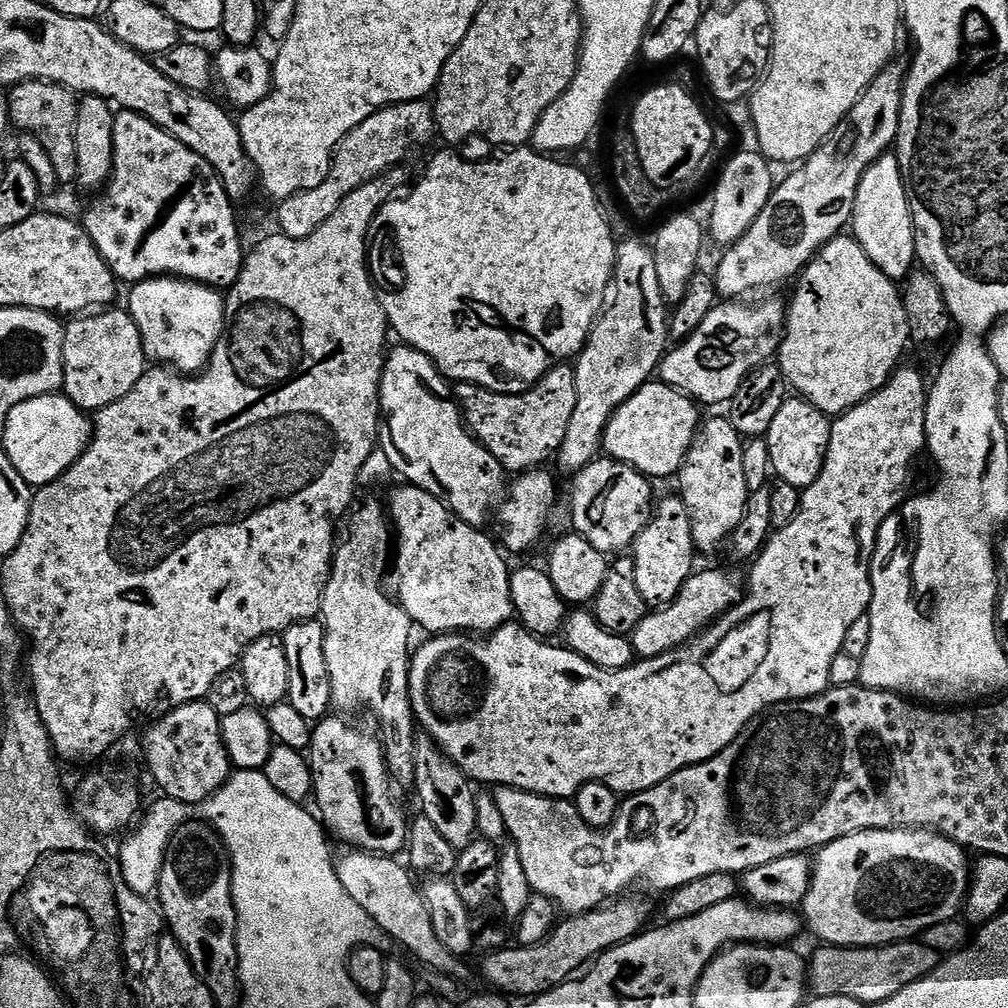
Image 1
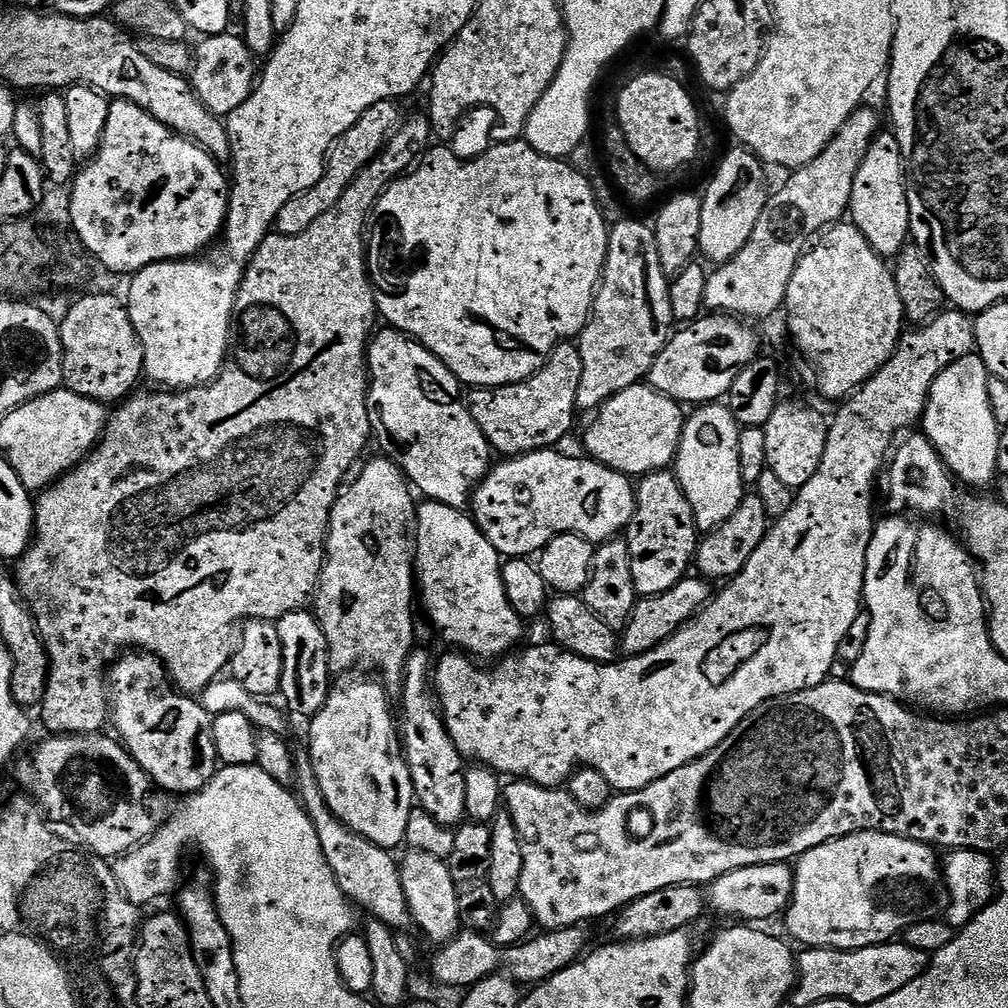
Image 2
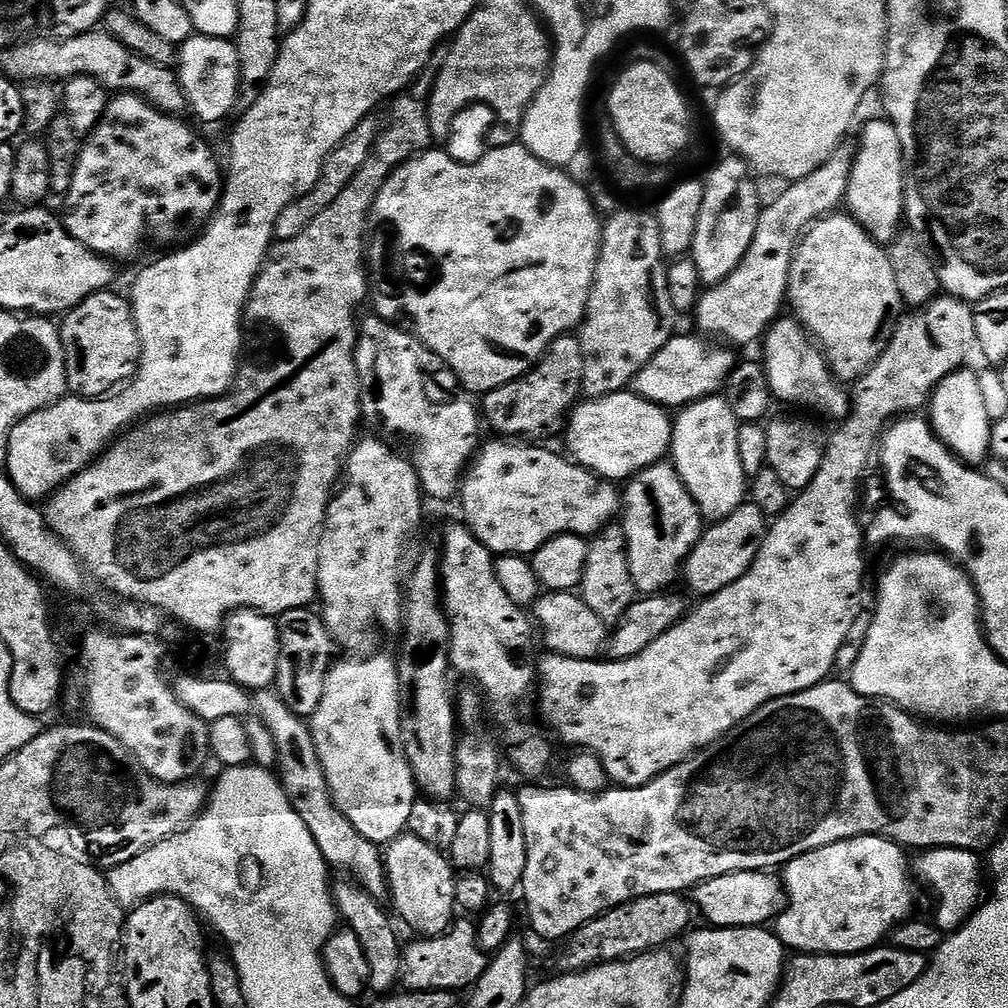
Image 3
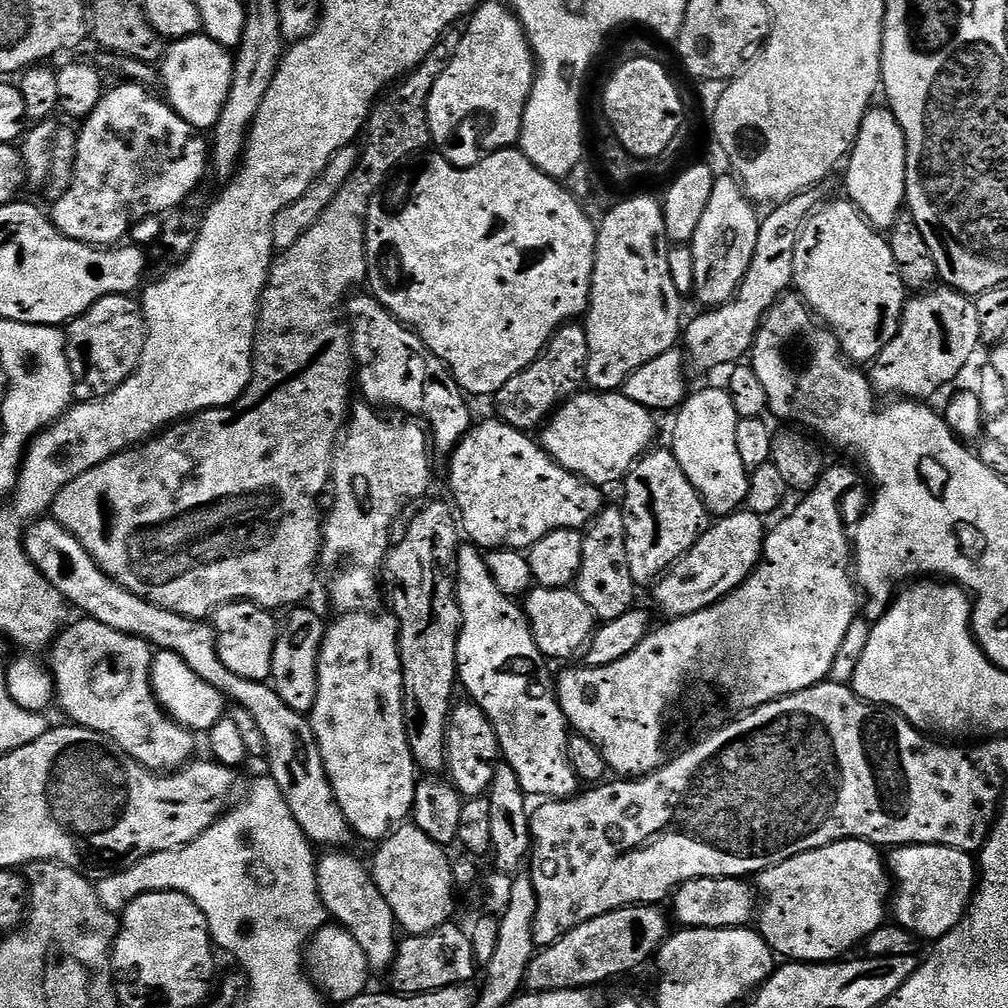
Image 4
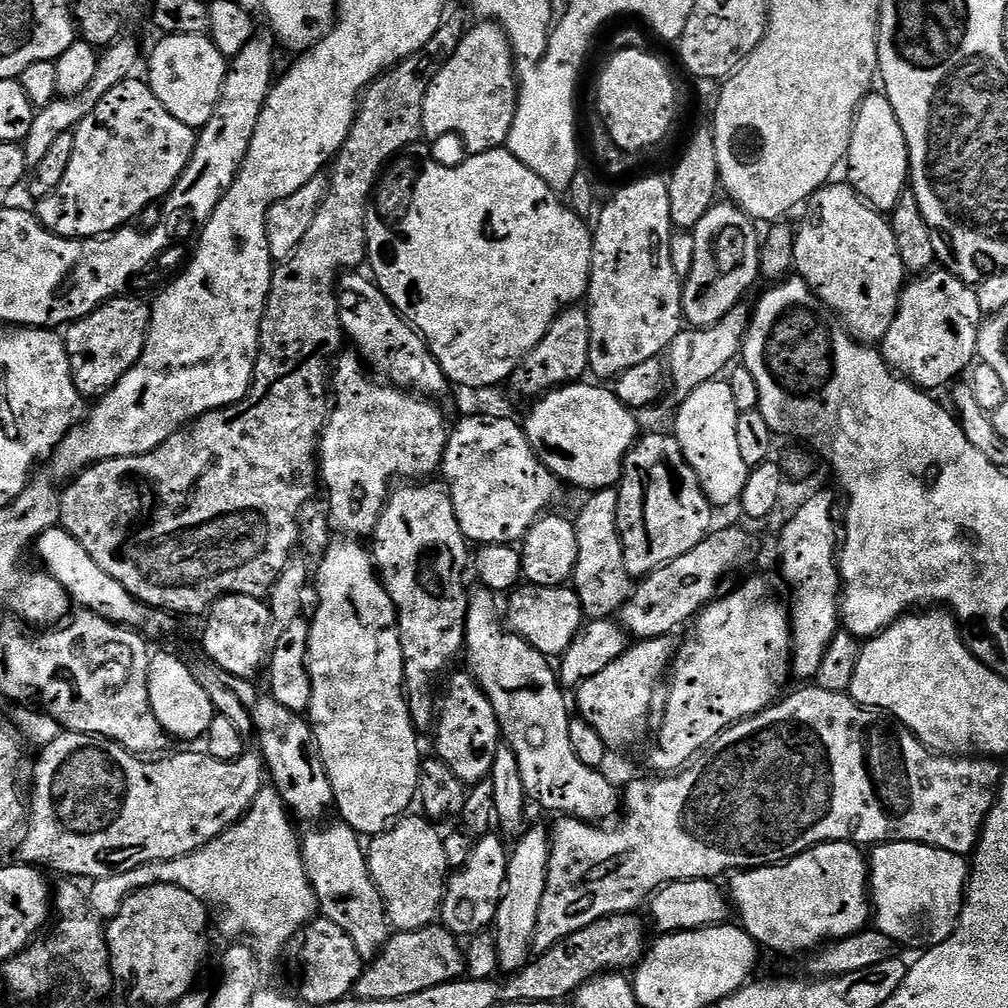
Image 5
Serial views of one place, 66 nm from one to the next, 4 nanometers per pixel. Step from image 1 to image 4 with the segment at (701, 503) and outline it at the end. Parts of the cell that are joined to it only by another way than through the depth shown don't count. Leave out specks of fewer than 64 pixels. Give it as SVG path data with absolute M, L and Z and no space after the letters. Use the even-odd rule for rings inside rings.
M723 387L704 388L691 396L692 393L675 413L676 429L672 432L670 451L678 458L678 466L682 466L686 478L696 487L704 507L713 517L721 518L737 511L748 498L750 472L742 458L738 458L738 417L732 397Z

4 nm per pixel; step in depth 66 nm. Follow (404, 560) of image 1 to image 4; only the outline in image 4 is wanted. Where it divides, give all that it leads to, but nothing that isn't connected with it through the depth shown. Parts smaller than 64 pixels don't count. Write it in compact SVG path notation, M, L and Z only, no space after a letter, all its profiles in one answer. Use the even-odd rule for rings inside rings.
M475 546L461 547L456 554L456 597L460 602L462 610L462 628L460 629L460 641L458 642L458 662L456 663L456 674L462 688L469 692L471 701L485 712L485 716L489 722L496 728L497 742L500 743L500 754L503 763L511 765L514 774L518 774L518 782L522 782L522 790L530 798L543 798L544 800L566 800L570 796L575 796L581 791L581 777L576 771L576 766L572 762L572 754L568 750L568 738L570 735L570 725L566 714L562 710L558 699L558 684L554 679L554 672L550 667L549 661L538 650L538 646L534 642L534 634L532 633L532 625L528 623L528 617L524 615L524 609L513 597L507 596L502 590L498 590L498 586L494 582L494 578L488 569L488 561L485 553Z

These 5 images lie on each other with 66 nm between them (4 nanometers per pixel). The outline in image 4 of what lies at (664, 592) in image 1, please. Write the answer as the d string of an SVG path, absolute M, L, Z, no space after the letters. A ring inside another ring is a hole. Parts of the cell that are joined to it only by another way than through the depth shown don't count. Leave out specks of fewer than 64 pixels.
M652 450L641 456L633 464L622 487L630 574L637 585L651 585L661 573L671 568L694 547L709 527L710 513L690 478L686 478L682 466L678 466L678 458L670 450Z

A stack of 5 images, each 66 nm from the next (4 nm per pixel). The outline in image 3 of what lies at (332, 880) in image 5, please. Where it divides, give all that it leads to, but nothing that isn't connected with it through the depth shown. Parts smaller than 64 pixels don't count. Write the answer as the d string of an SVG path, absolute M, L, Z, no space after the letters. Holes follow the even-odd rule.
M340 878L332 884L332 901L336 904L339 919L354 934L358 934L358 942L362 942L362 950L366 950L366 962L370 962L369 989L376 994L388 994L400 984L400 967L404 961L402 943L396 928L392 925L393 917L384 913L384 904L369 894L363 886L351 878Z

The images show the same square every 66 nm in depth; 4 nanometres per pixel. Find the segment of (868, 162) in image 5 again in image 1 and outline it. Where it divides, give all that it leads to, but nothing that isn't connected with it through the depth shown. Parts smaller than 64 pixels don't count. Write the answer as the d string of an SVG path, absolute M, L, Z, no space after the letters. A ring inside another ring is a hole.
M885 154L878 157L871 166L862 174L862 182L858 182L858 194L854 198L854 210L850 221L850 232L854 239L866 250L866 258L886 274L886 278L903 282L907 280L908 273L913 271L917 263L916 235L914 234L914 222L912 211L908 201L908 191L904 185L904 179L900 173L900 163L894 154Z

